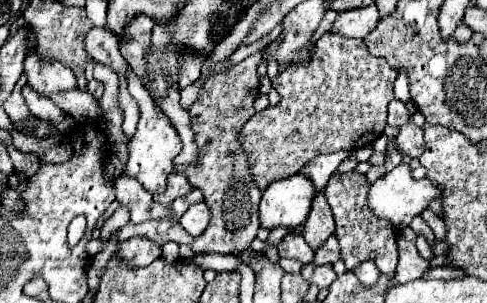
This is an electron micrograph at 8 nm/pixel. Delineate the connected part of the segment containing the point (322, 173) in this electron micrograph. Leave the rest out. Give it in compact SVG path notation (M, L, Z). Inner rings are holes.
M339 151L339 153L333 153L333 155L319 155L311 163L307 163L299 173L305 173L313 181L315 189L323 191L325 185L327 185L327 181L329 181L329 177L337 169L337 165L343 159L347 159L347 157L349 157L349 151Z

